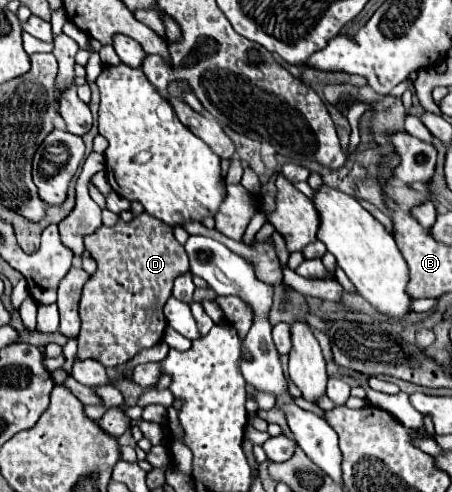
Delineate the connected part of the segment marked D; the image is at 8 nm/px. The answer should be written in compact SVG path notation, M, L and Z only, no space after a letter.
M143 212L135 216L131 222L119 220L117 224L105 228L99 226L93 234L85 236L85 250L97 262L95 274L89 276L87 284L81 292L81 332L79 332L79 348L75 360L97 360L103 366L119 366L129 362L137 352L155 346L163 340L163 332L167 328L167 320L163 316L163 306L171 296L173 282L179 274L187 274L189 260L185 248L175 240L173 226L159 222L151 214Z

